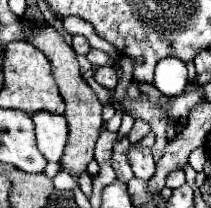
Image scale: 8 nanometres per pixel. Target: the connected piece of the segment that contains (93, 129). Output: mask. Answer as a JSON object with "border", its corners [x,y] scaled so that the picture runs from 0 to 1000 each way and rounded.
{"border":[[[85,87],[85,106],[104,115],[114,183],[142,212],[161,212],[171,231],[190,231],[227,269],[227,288],[246,298],[256,375],[265,375],[265,404],[284,423],[284,452],[303,462],[313,567],[322,567],[322,692],[313,692],[313,721],[303,721],[284,788],[370,875],[379,837],[398,837],[417,788],[445,769],[445,702],[455,702],[455,673],[474,654],[474,606],[483,606],[483,500],[455,471],[445,433],[398,394],[398,375],[379,356],[370,288],[360,288],[360,250],[341,250],[341,221],[303,192],[303,173],[256,125],[161,115],[123,87]]]}

